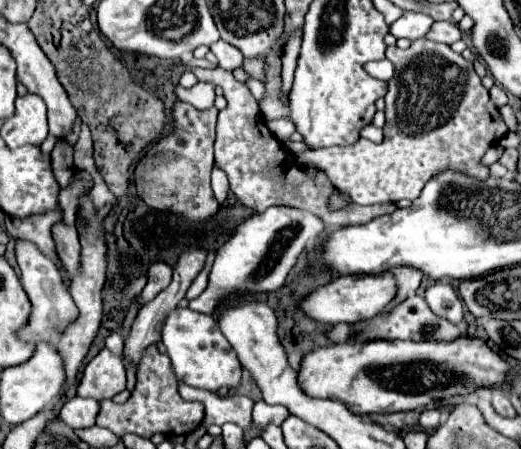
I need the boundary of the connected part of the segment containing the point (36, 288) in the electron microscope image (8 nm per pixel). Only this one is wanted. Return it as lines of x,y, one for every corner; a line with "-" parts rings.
16,240
16,260
20,266
22,286
30,298
30,304
32,304
32,312
30,312
26,324
16,330
16,336
20,340
32,342
32,344
36,344
36,342
48,342
50,344
54,332
62,334
72,322
76,322
78,308
74,304
68,288
64,286
60,272
52,264
52,260
46,258
32,242

